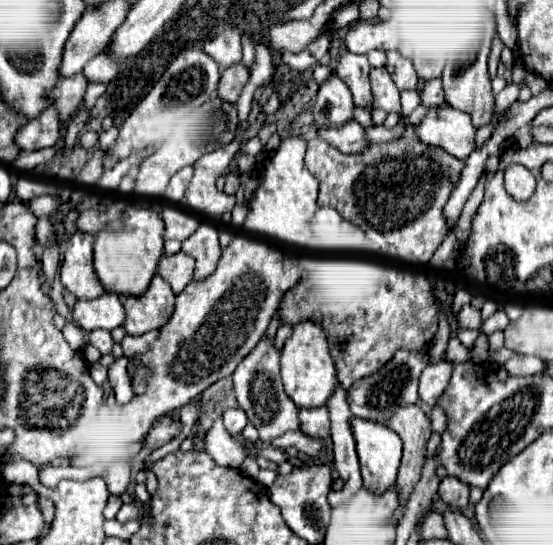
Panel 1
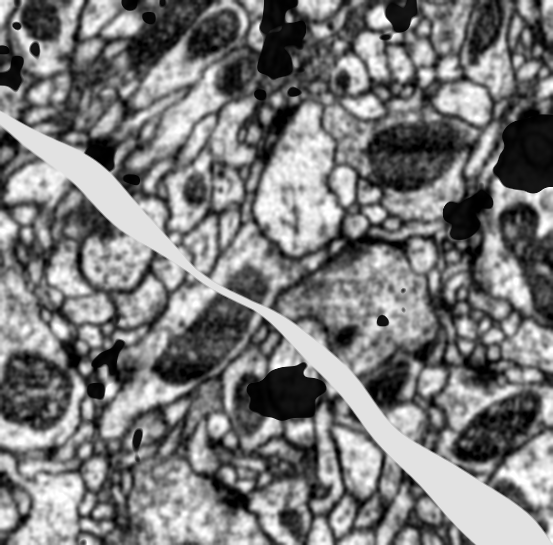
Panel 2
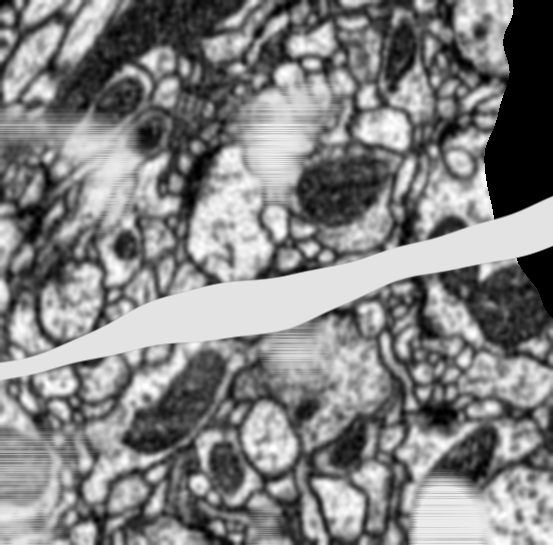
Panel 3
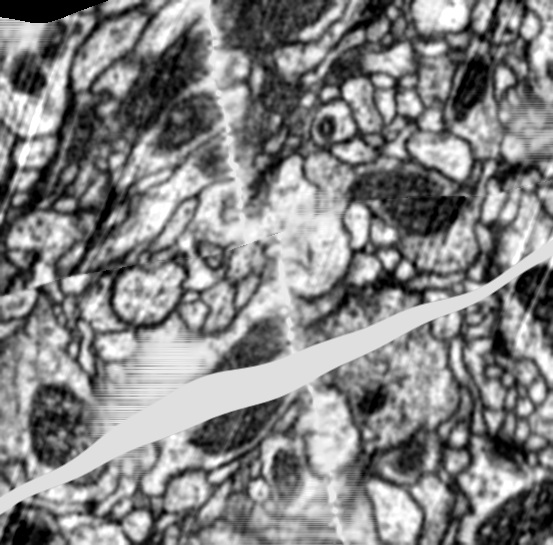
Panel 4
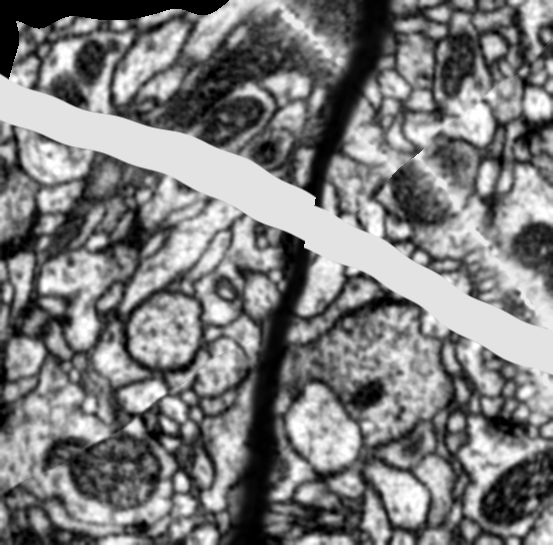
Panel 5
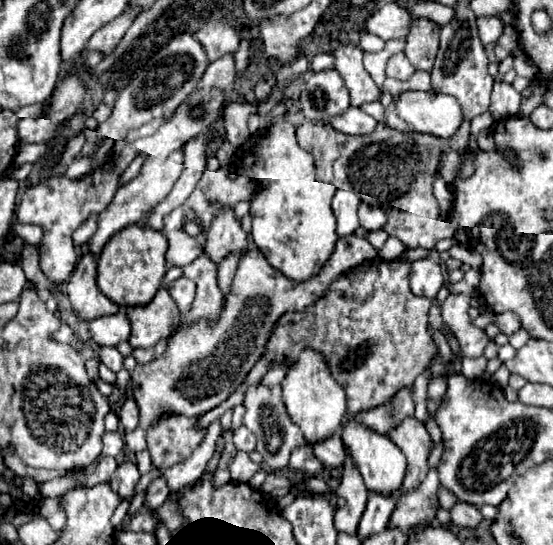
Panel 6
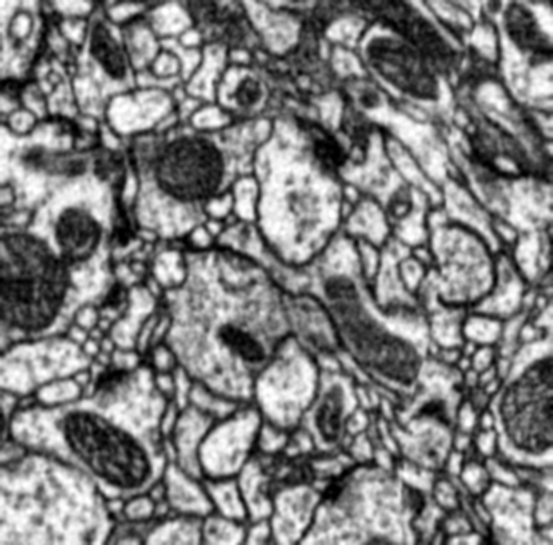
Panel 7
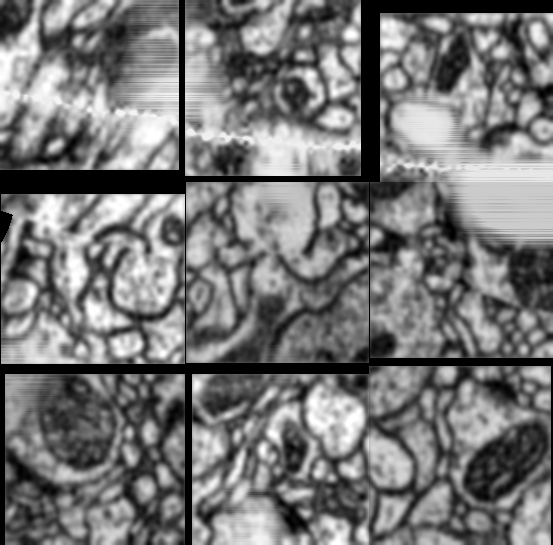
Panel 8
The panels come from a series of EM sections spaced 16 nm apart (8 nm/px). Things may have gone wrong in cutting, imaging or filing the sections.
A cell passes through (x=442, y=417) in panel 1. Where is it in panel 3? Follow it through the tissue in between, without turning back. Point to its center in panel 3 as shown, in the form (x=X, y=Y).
(x=400, y=475)

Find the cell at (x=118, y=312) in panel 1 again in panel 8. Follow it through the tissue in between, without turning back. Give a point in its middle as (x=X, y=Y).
(x=123, y=346)

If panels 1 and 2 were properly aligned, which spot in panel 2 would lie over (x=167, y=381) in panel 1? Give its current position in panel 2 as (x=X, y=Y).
(x=156, y=377)

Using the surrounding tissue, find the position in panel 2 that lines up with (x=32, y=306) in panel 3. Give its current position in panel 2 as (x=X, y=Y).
(x=73, y=252)

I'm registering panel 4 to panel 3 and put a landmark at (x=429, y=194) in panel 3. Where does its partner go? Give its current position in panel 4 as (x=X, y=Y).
(x=519, y=228)

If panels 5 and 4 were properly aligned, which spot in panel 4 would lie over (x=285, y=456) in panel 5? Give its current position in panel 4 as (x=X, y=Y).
(x=301, y=474)

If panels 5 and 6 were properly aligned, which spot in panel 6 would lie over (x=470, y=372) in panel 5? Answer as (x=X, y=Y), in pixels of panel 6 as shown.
(x=455, y=330)

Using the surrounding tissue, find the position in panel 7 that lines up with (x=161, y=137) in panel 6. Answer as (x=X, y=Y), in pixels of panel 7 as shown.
(x=405, y=123)

